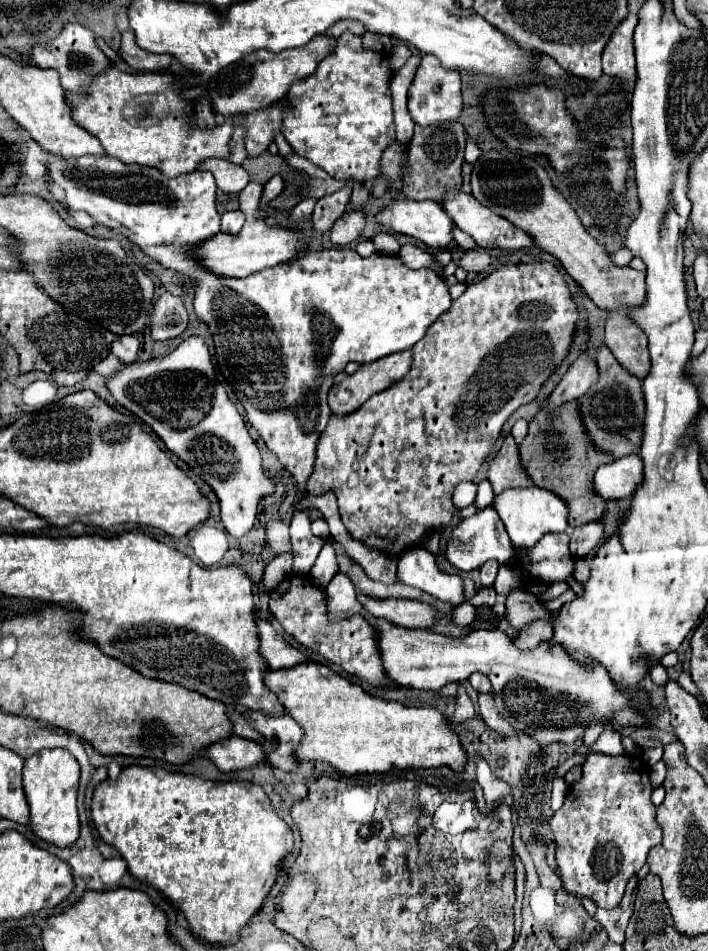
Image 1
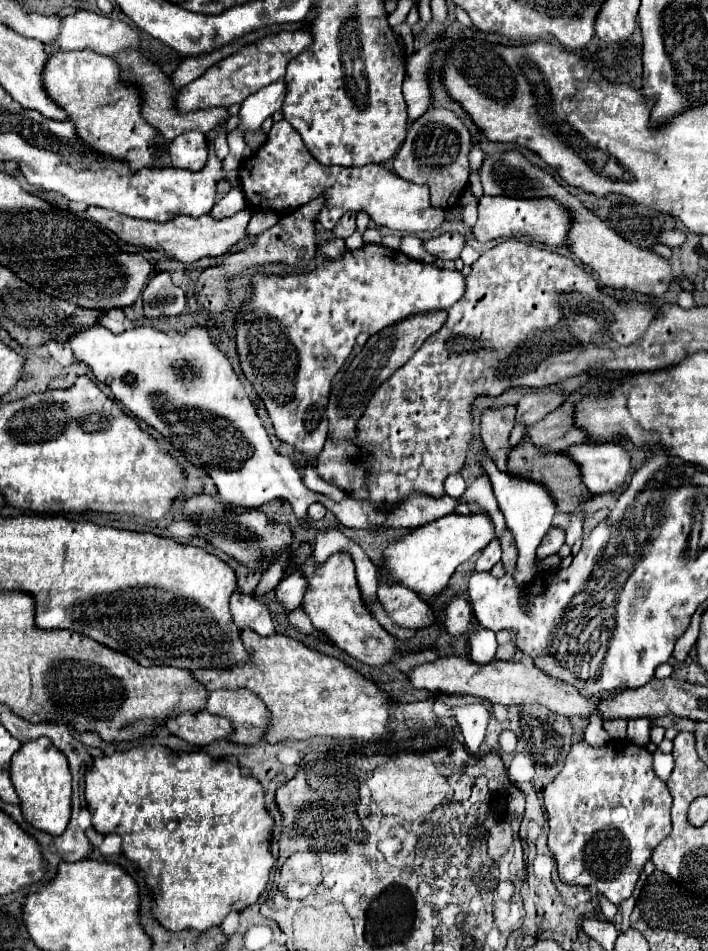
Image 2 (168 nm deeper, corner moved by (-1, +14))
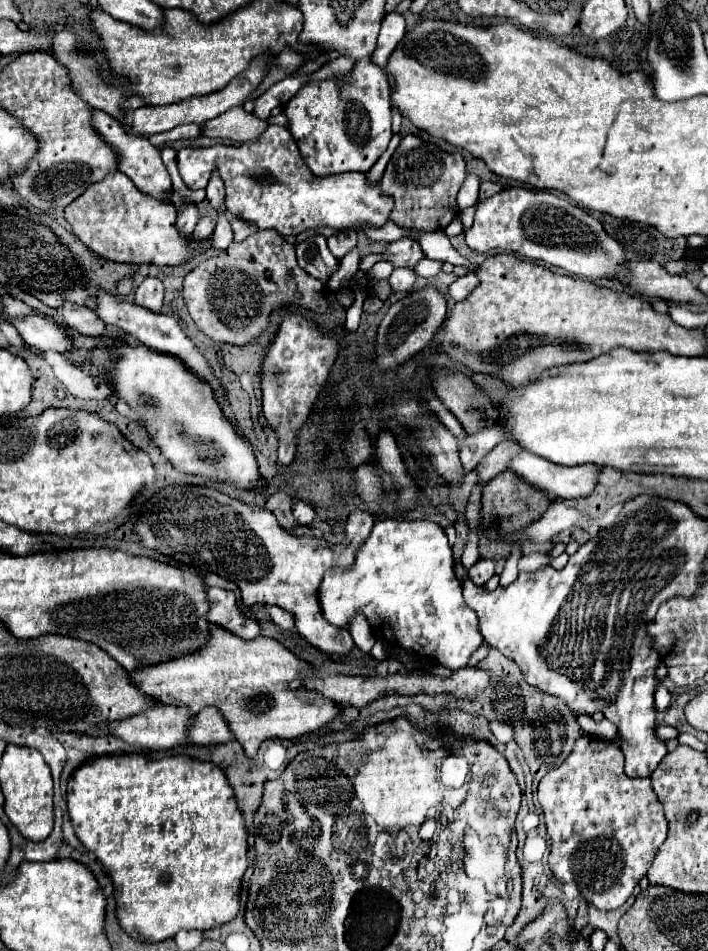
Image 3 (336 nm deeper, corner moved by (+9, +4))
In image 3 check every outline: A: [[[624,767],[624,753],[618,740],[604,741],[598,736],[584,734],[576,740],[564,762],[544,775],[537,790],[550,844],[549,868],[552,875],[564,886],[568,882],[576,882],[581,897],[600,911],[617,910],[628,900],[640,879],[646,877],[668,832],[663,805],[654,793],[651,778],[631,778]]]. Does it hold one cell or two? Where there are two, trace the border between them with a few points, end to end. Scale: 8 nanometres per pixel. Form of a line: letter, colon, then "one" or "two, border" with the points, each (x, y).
A: one

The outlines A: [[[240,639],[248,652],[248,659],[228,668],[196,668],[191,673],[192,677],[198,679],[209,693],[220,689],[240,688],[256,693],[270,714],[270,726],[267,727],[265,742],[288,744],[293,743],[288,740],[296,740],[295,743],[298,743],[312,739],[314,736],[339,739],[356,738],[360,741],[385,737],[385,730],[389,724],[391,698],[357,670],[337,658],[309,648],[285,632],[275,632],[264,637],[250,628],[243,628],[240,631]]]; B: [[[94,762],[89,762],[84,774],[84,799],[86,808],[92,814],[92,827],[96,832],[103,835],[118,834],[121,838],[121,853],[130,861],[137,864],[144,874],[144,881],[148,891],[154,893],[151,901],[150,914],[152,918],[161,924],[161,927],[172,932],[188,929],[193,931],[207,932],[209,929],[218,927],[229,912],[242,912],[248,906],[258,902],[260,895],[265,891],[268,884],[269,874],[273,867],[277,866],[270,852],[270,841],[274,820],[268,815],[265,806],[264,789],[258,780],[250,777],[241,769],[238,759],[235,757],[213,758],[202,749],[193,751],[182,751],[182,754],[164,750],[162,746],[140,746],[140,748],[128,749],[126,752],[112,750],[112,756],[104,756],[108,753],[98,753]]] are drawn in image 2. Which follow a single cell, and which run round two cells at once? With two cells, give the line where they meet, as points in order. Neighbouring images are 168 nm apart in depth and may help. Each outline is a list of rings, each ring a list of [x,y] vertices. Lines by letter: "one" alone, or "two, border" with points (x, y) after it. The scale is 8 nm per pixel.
A: one
B: one

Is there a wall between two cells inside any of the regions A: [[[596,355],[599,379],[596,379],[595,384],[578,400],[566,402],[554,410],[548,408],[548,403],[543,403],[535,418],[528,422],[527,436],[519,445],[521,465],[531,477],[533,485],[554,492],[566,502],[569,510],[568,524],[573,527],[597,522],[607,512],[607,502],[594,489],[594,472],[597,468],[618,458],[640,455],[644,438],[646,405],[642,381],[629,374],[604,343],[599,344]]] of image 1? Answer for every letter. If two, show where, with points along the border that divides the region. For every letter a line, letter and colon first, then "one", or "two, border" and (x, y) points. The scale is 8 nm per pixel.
A: two, border (578, 400), (583, 425), (591, 440), (600, 449), (611, 452), (615, 458)

